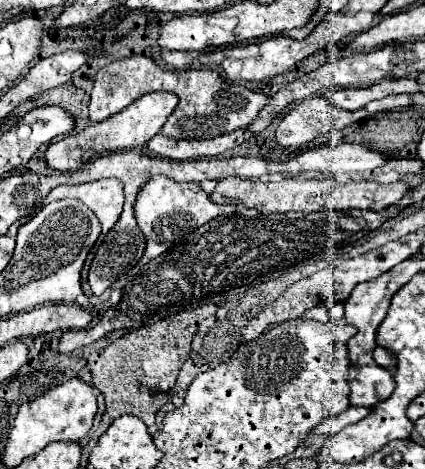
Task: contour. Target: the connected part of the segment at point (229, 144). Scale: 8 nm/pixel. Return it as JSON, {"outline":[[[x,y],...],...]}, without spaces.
{"outline":[[[238,129],[234,133],[216,137],[216,139],[204,139],[204,141],[176,141],[164,135],[156,135],[146,143],[146,151],[150,155],[172,159],[172,161],[188,161],[188,159],[202,159],[202,157],[216,157],[222,155],[236,145],[240,145],[246,139],[246,129]]]}

